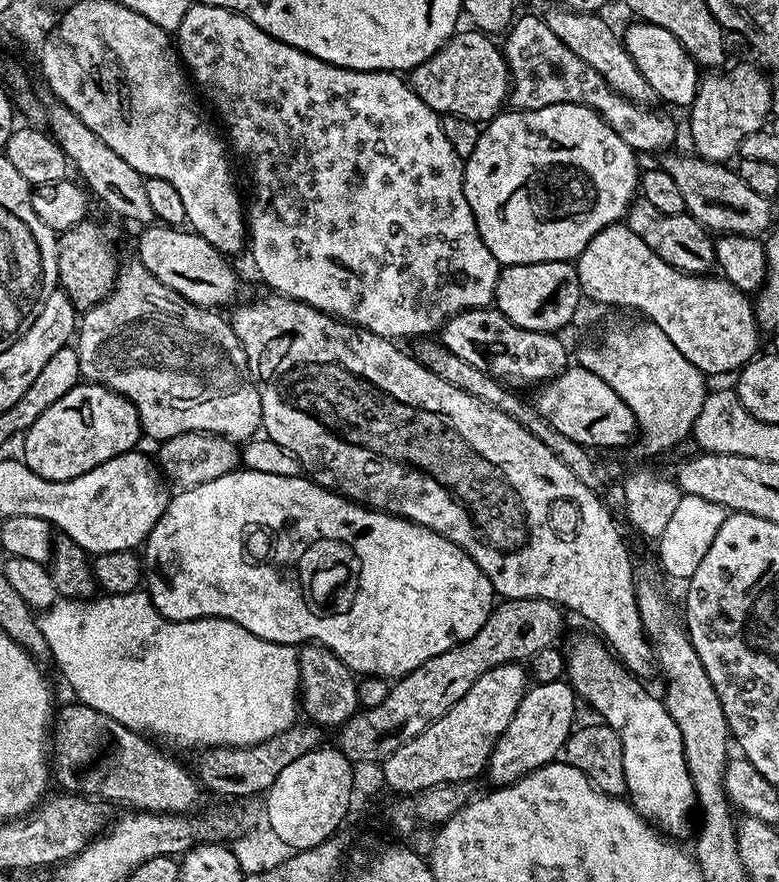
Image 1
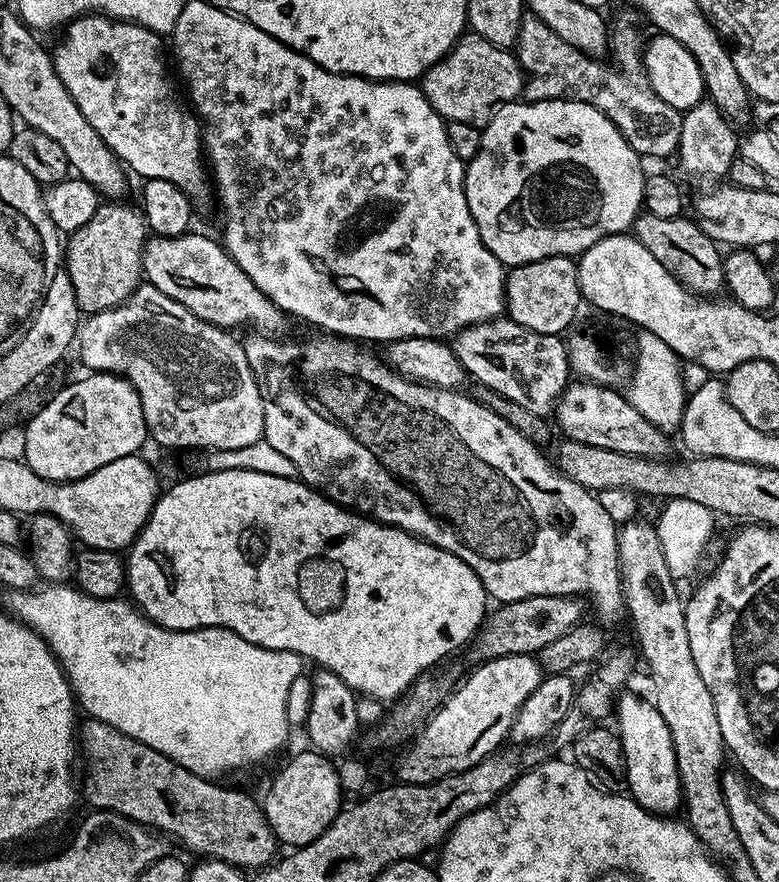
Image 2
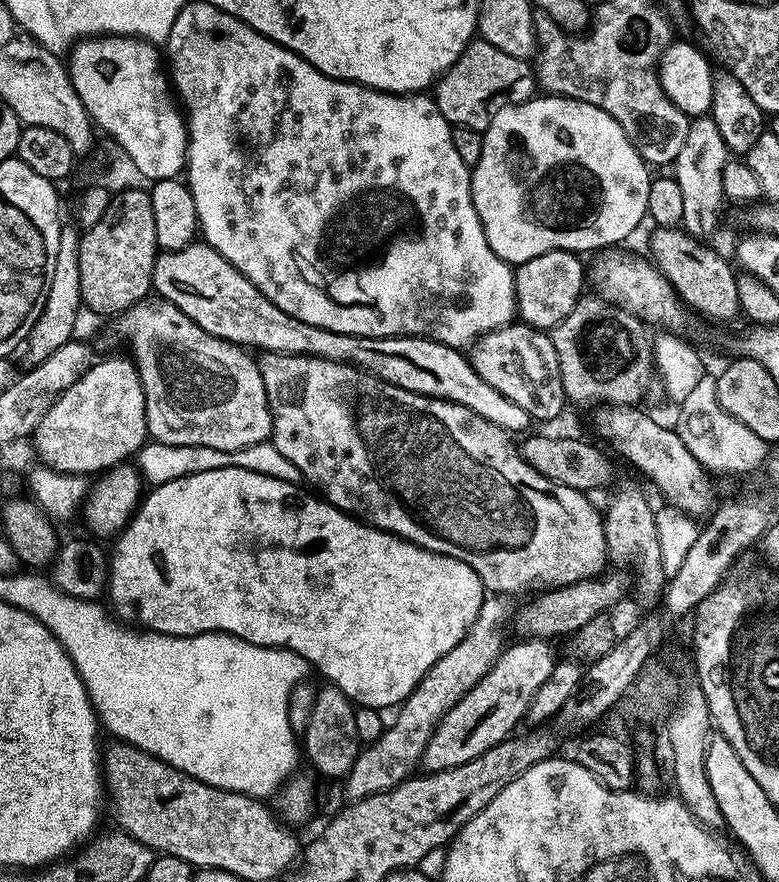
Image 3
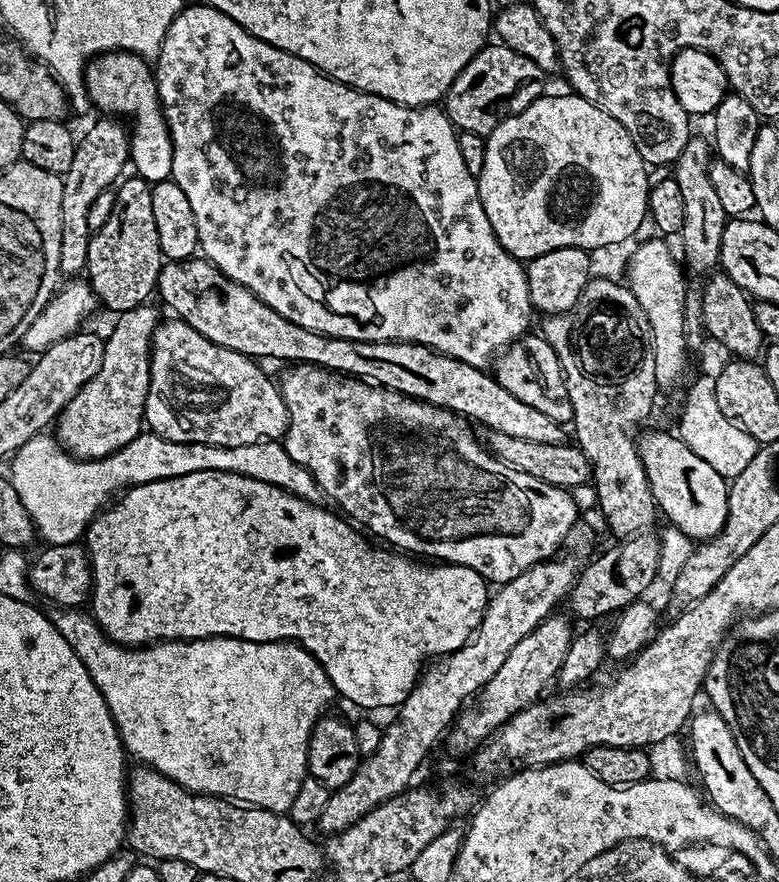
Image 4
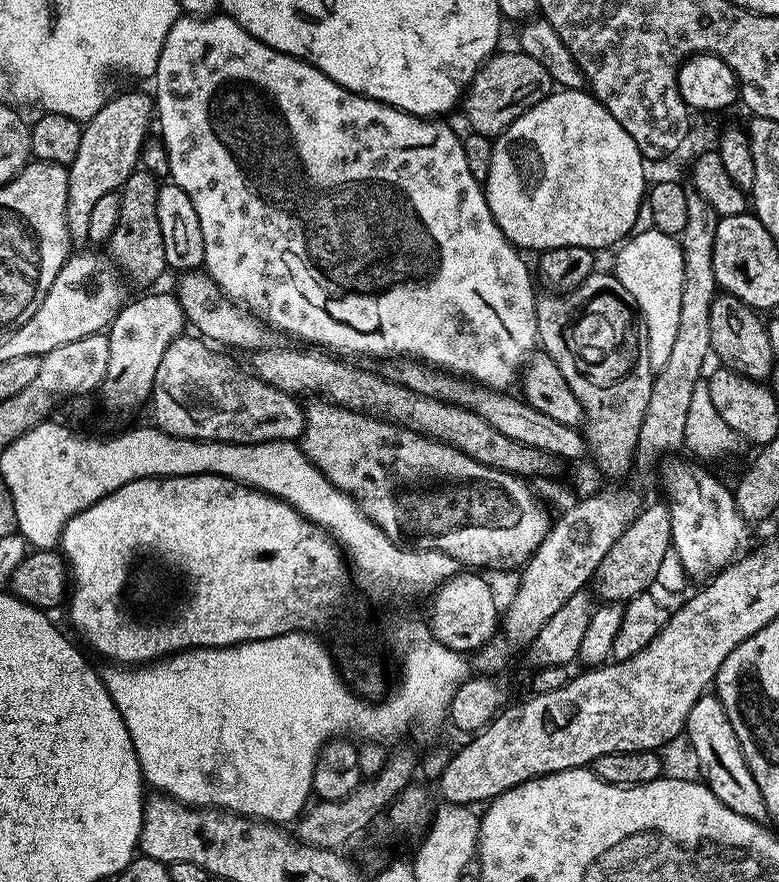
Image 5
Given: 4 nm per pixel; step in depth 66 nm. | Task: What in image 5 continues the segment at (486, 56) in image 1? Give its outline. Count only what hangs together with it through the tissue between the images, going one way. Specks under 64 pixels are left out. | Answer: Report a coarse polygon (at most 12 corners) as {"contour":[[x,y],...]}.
{"contour":[[497,51],[462,101],[467,127],[495,138],[553,91],[546,66]]}

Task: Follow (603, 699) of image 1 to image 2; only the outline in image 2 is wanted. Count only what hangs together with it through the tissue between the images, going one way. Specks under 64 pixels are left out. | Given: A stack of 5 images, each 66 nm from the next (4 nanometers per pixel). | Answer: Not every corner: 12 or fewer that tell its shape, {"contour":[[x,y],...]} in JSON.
{"contour":[[651,699],[616,700],[627,791],[671,817],[682,797],[670,726]]}

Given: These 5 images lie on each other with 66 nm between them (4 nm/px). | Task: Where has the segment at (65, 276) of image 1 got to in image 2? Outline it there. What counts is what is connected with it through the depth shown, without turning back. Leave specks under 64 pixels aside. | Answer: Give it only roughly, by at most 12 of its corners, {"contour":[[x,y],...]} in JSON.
{"contour":[[104,202],[67,237],[81,313],[117,308],[144,276],[139,207]]}

